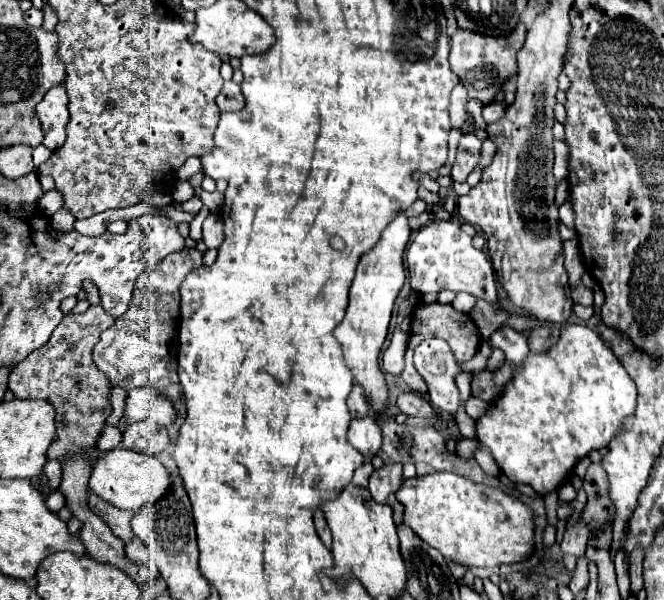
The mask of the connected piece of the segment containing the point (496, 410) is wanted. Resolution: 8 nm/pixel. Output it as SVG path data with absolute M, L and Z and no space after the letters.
M588 325L562 327L560 339L544 353L528 353L524 371L514 375L504 387L504 395L490 403L486 415L476 421L476 439L490 449L502 473L514 483L526 483L536 493L548 495L562 487L576 463L594 449L608 447L612 437L624 429L624 421L632 417L636 407L636 385L624 371L616 355Z

